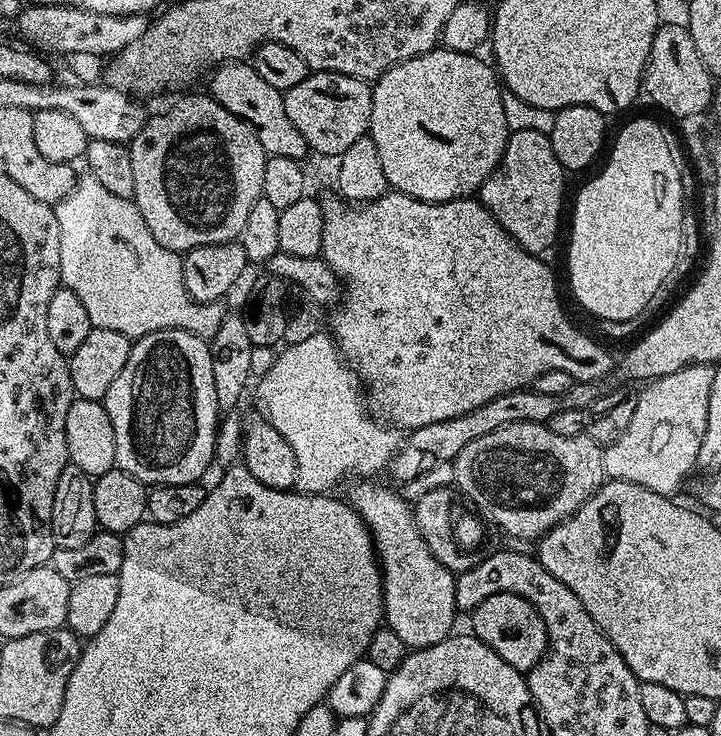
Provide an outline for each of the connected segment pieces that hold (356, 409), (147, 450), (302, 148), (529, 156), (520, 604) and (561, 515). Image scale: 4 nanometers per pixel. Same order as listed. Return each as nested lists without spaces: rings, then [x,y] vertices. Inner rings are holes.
[[[321,330],[303,342],[284,344],[279,351],[272,357],[270,370],[259,377],[260,408],[264,411],[261,412],[263,419],[274,426],[274,430],[286,438],[290,450],[294,450],[294,462],[298,462],[295,491],[319,496],[331,493],[332,487],[342,483],[347,476],[372,478],[375,472],[384,472],[402,444],[401,433],[372,415],[360,377],[341,356],[331,335]]]
[[[167,328],[151,332],[139,337],[133,343],[130,350],[130,358],[126,358],[126,366],[122,366],[122,374],[114,378],[110,390],[106,390],[102,401],[106,414],[110,414],[110,426],[114,426],[114,438],[116,439],[116,462],[118,467],[129,472],[135,480],[145,486],[157,484],[194,484],[203,481],[208,467],[212,464],[212,455],[216,452],[216,416],[218,409],[214,398],[214,370],[212,369],[212,349],[207,339],[190,334],[181,328]]]
[[[225,62],[219,65],[211,76],[212,81],[209,82],[207,91],[212,99],[219,102],[226,110],[230,110],[230,114],[234,114],[240,120],[245,120],[252,127],[258,142],[262,142],[268,156],[303,161],[304,155],[309,155],[310,149],[306,138],[298,134],[298,126],[294,126],[294,122],[290,122],[290,117],[286,115],[284,92],[279,88],[269,86],[258,75],[258,70],[252,68],[251,63]]]
[[[538,130],[511,133],[498,166],[478,189],[478,199],[490,214],[528,252],[544,254],[556,240],[560,207],[564,204],[566,169],[554,154],[552,137]]]
[[[509,592],[490,594],[477,604],[480,605],[472,612],[471,628],[476,639],[490,646],[490,650],[497,652],[507,664],[522,674],[531,672],[548,650],[548,631],[536,607],[526,598]]]
[[[530,421],[504,425],[476,438],[462,447],[455,458],[454,468],[455,487],[493,525],[496,523],[502,531],[532,542],[539,541],[541,536],[545,536],[555,524],[562,523],[567,516],[573,516],[606,480],[601,445],[594,443],[586,434],[562,438],[562,434],[554,434],[547,423],[535,424]]]

